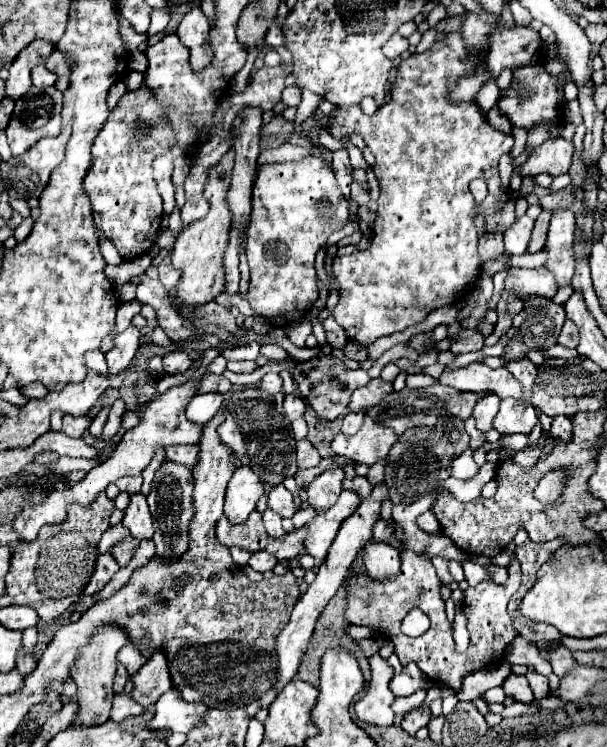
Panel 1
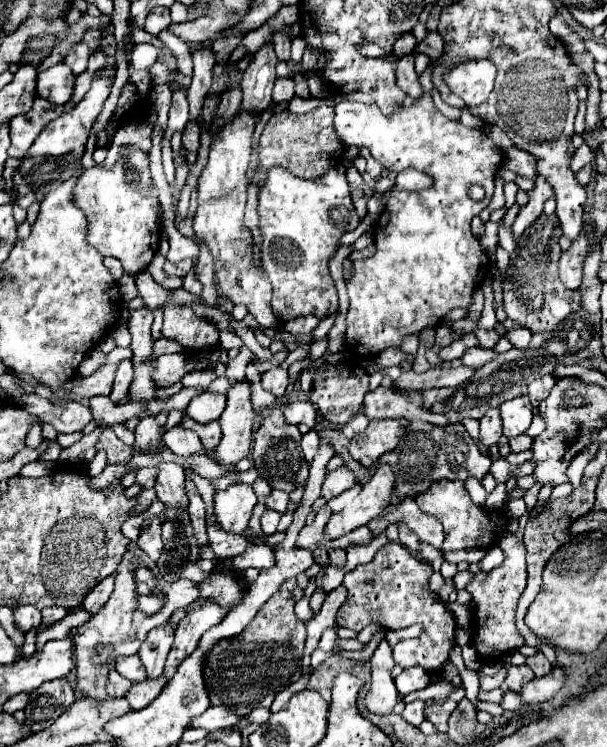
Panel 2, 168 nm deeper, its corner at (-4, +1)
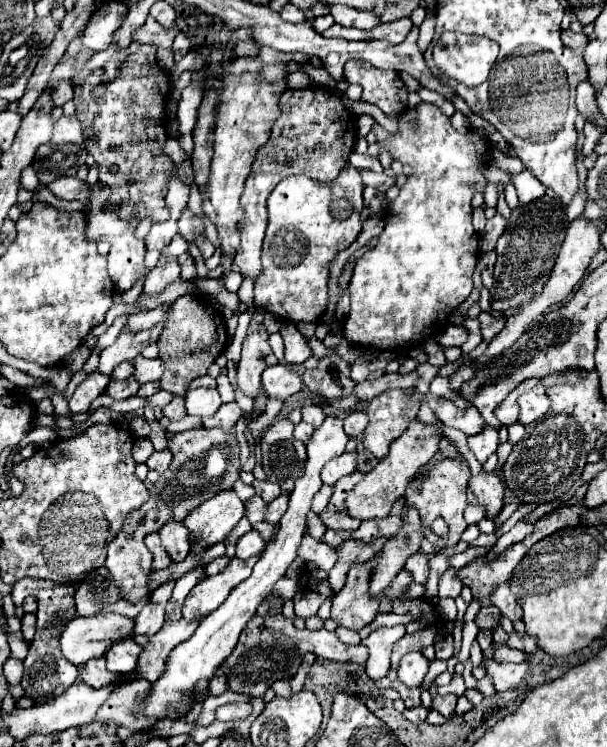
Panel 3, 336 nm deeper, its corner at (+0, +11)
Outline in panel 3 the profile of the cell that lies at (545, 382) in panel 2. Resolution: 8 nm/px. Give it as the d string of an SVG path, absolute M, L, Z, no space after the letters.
M539 383L533 389L529 389L527 393L523 393L523 399L519 399L519 407L521 407L519 421L525 425L543 417L549 409L549 397L545 391L545 385Z

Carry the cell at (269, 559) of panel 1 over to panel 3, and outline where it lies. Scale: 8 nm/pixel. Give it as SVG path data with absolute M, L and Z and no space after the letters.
M249 531L245 533L239 541L237 541L237 557L239 559L249 559L257 553L261 553L265 549L265 541L261 539L261 535L257 531Z

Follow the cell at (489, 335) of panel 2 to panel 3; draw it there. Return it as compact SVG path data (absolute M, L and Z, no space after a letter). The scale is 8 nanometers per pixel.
M483 311L483 313L479 315L479 321L481 321L481 333L483 333L483 339L485 339L485 341L491 341L491 339L505 327L505 317L497 319L497 317L493 317L493 315L487 313L487 311Z

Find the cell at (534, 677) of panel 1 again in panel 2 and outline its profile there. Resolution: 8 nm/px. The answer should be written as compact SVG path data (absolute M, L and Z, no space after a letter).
M537 653L535 657L527 657L527 665L531 667L531 671L535 673L535 677L547 675L551 671L551 663L545 659L543 653Z

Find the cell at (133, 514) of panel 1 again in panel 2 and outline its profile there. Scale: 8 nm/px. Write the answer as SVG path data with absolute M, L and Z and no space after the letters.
M157 515L151 519L151 523L149 523L147 527L141 527L141 535L139 535L139 539L137 539L137 545L139 545L139 549L145 551L153 561L159 559L163 543L161 543L161 521L159 521Z

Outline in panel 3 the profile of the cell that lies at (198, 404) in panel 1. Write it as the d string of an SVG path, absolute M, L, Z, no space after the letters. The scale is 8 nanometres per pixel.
M209 387L191 389L185 395L185 411L189 415L197 415L197 417L211 417L213 413L217 413L221 403L223 401L219 397L219 391L209 389Z

